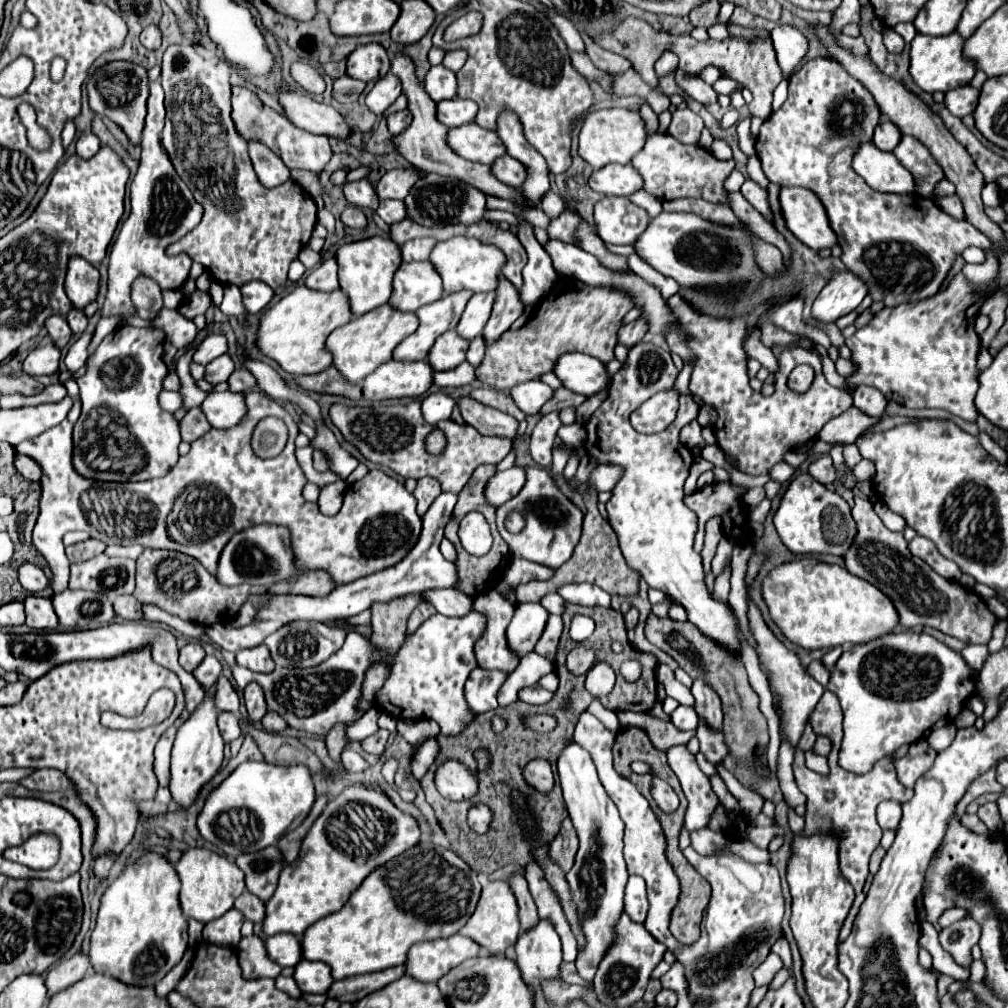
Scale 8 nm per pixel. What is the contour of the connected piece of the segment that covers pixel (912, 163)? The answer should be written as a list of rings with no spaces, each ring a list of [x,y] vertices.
[[[903,136],[893,154],[915,176],[921,194],[925,198],[933,198],[933,188],[941,178],[945,178],[945,174],[939,168],[939,164],[933,160],[929,150],[917,138]]]

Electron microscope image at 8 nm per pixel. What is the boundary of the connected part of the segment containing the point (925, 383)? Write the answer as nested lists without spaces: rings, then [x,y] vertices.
[[[957,274],[951,284],[935,294],[933,298],[899,304],[895,308],[885,308],[871,320],[869,326],[857,330],[845,344],[851,348],[851,360],[859,366],[859,370],[847,378],[847,386],[875,386],[887,398],[889,390],[893,398],[907,408],[943,408],[953,416],[959,416],[967,422],[977,422],[977,408],[973,398],[979,388],[979,368],[977,368],[977,354],[979,354],[979,336],[975,334],[975,318],[989,294],[973,294],[973,286],[965,280],[963,274]]]

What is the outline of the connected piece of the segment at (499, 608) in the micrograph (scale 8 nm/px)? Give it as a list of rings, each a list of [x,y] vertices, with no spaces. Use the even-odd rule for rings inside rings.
[[[491,590],[475,598],[473,610],[483,610],[487,614],[485,638],[475,646],[479,666],[487,670],[507,670],[507,674],[511,674],[521,662],[521,658],[515,658],[507,646],[507,626],[515,606],[496,590]]]

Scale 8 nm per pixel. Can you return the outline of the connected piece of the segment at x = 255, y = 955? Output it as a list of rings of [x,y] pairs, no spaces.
[[[251,936],[251,938],[245,938],[243,942],[239,942],[237,958],[239,958],[239,966],[243,970],[243,978],[247,978],[247,980],[277,978],[281,972],[281,968],[275,966],[267,958],[263,940],[257,936]]]

